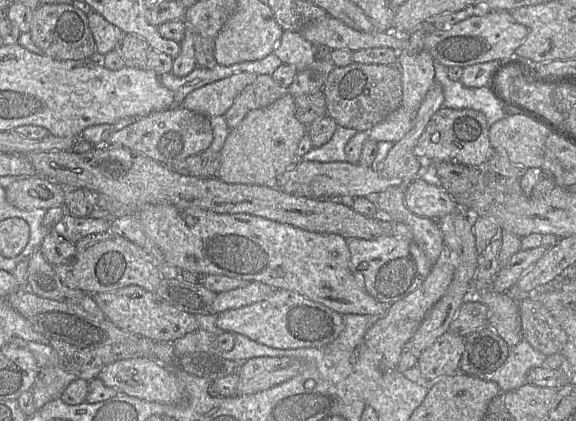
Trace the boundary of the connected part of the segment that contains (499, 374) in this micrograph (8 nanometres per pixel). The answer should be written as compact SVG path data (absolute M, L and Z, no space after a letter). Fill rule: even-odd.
M522 339L510 348L506 361L498 369L478 377L495 382L501 392L508 392L527 384L528 372L532 368L541 367L545 358L544 354Z

